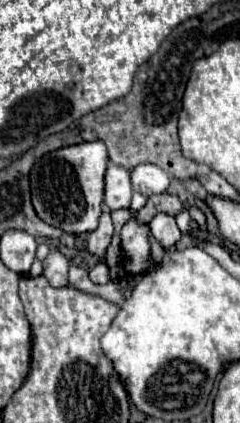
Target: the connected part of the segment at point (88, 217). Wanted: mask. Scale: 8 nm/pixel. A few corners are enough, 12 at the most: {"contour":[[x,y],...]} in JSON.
{"contour":[[102,140],[44,154],[30,170],[36,214],[68,234],[98,226]]}

